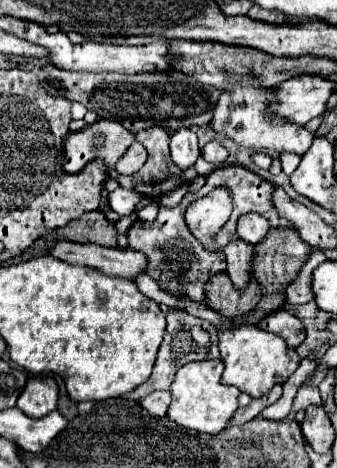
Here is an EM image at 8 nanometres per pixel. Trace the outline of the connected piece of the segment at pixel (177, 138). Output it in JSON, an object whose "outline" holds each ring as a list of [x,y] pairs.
{"outline":[[[188,127],[178,129],[172,135],[172,141],[170,141],[170,155],[172,155],[172,161],[180,169],[192,167],[196,163],[196,159],[200,157],[200,147],[196,143],[196,133]]]}

